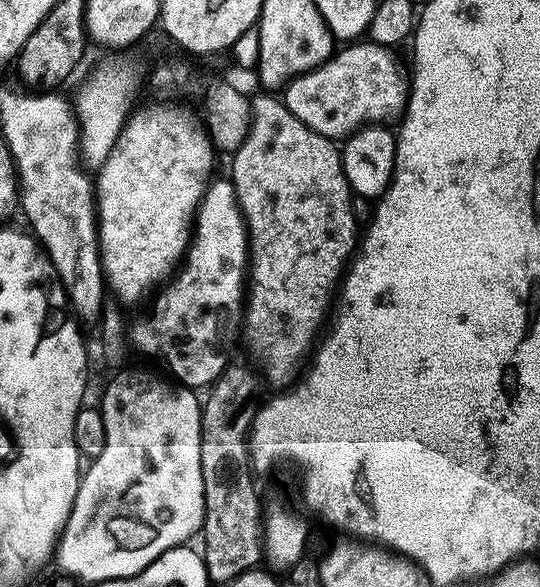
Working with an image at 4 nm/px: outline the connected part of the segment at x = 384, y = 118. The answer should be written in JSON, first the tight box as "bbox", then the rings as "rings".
{"bbox":[282,41,410,141],"rings":[[[371,41],[341,47],[344,48],[339,48],[321,67],[300,75],[282,91],[282,102],[294,117],[333,141],[355,135],[369,125],[388,125],[391,119],[399,120],[410,94],[409,76],[389,48]]]}

